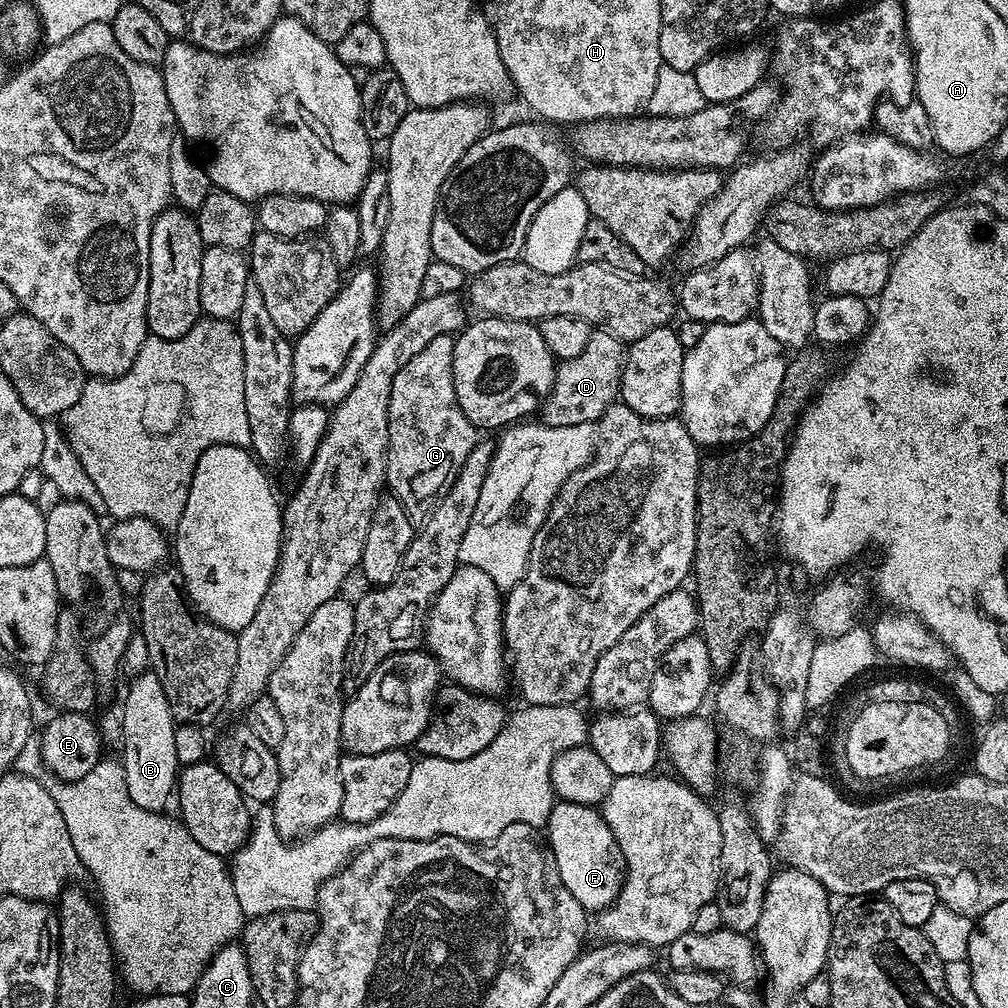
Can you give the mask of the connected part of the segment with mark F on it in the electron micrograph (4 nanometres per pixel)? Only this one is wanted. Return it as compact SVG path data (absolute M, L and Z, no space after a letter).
M565 800L553 803L546 839L552 847L558 874L566 882L566 890L578 898L585 912L599 914L616 901L624 885L624 855L599 807Z

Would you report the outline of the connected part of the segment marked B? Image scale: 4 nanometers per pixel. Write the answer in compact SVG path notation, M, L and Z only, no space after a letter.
M151 670L144 671L131 681L124 696L124 717L120 728L124 731L124 777L126 790L137 806L147 812L163 813L168 798L173 797L178 786L178 769L181 767L174 750L174 734L178 724L172 715L172 707L162 690L162 682Z

